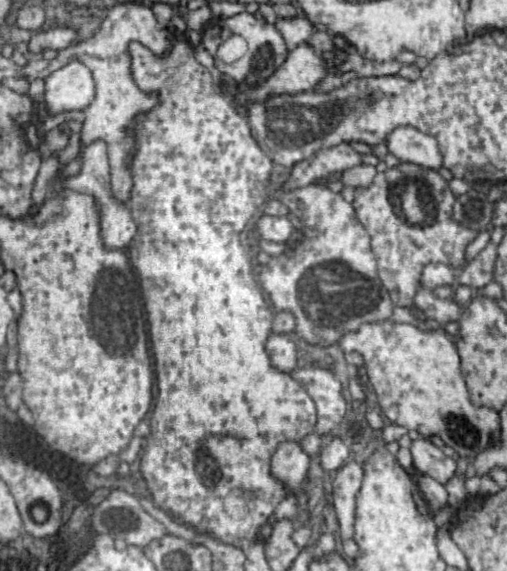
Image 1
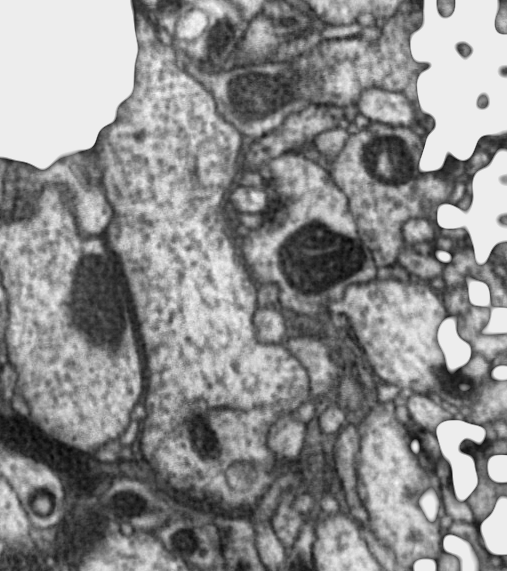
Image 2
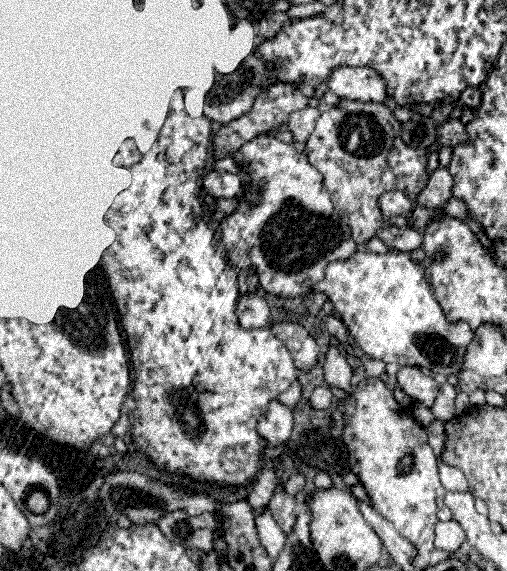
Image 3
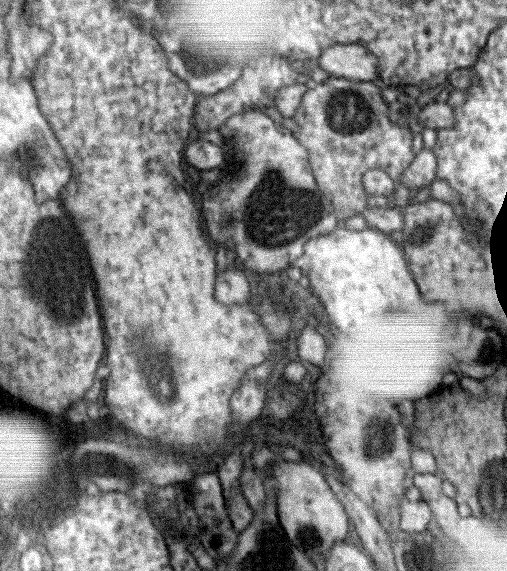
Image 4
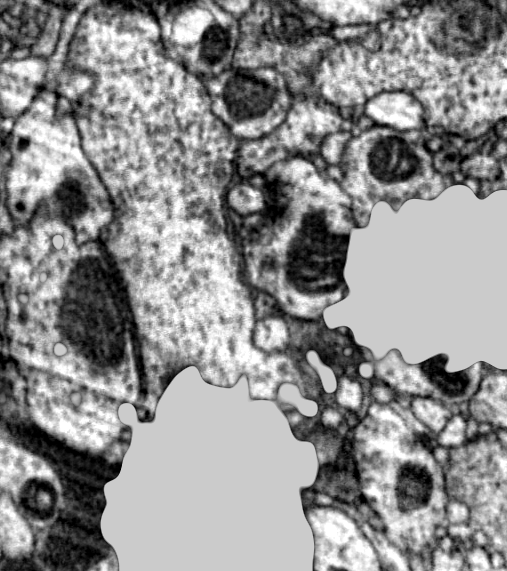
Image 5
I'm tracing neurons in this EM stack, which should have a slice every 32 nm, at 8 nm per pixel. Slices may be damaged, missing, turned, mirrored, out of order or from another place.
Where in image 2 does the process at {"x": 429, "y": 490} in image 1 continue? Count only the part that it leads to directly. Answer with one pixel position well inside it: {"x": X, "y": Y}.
{"x": 433, "y": 446}

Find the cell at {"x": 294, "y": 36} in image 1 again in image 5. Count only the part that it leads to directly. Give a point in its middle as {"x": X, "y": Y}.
{"x": 234, "y": 2}

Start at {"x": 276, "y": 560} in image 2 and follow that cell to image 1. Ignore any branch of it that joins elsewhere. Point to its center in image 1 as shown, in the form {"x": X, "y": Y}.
{"x": 221, "y": 410}

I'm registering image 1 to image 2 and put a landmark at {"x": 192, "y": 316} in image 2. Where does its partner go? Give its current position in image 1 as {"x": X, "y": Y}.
{"x": 205, "y": 339}

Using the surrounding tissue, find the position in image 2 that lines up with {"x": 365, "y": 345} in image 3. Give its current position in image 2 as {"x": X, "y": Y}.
{"x": 379, "y": 370}

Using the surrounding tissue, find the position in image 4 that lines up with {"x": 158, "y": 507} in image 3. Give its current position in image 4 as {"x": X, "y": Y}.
{"x": 127, "y": 475}

